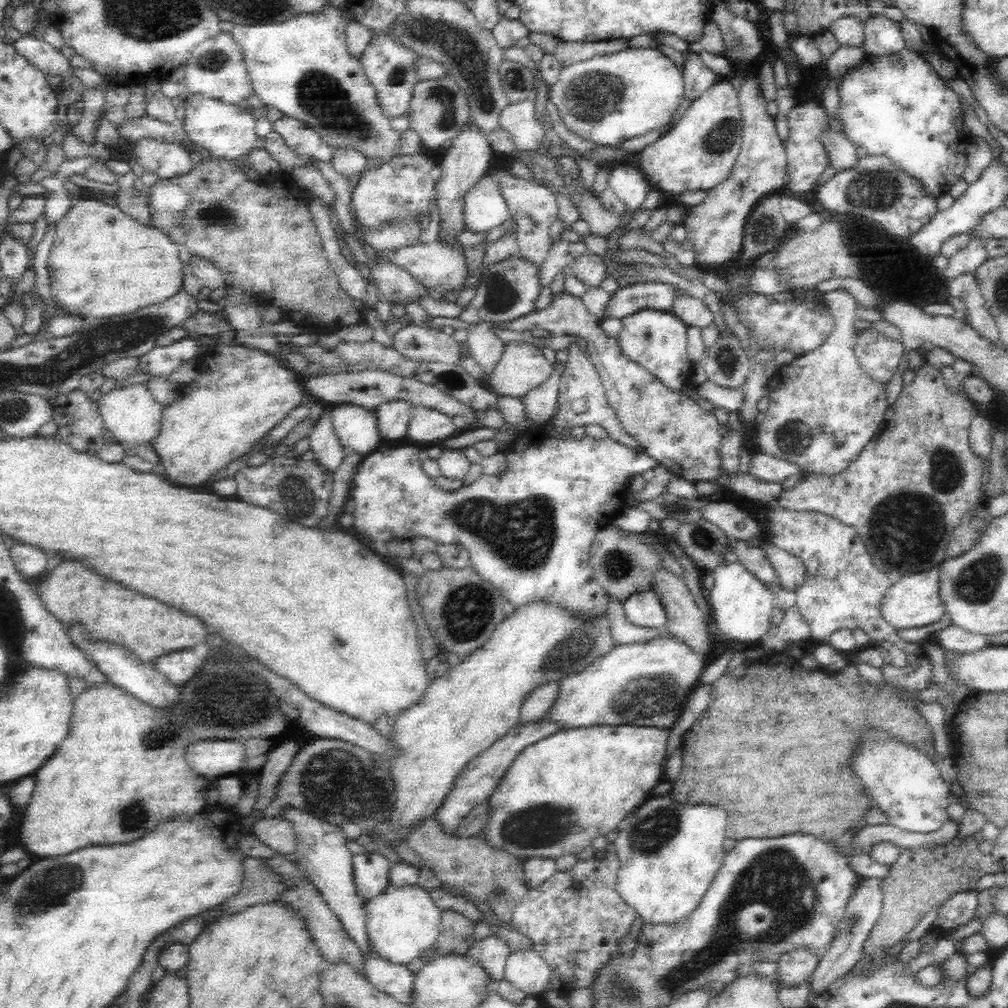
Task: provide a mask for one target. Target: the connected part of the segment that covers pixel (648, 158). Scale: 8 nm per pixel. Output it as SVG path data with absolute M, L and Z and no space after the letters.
M721 79L698 94L680 120L656 142L644 147L641 167L652 188L664 194L682 194L686 191L709 191L727 179L740 152L742 115L738 91L730 80Z

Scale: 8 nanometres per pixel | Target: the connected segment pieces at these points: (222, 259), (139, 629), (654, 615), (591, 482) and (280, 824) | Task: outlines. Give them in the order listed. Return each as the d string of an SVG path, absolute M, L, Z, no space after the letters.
M206 156L198 163L193 163L190 170L186 174L174 176L169 179L159 179L152 187L147 189L149 195L149 207L153 216L153 226L161 231L164 231L170 240L175 243L185 245L192 256L202 256L211 261L215 268L218 268L225 277L225 282L229 286L241 287L244 290L249 290L254 293L267 293L268 300L274 305L279 306L284 312L300 311L304 316L316 316L321 319L321 322L336 322L338 326L346 326L358 322L360 318L360 310L365 310L363 303L358 299L352 298L338 282L333 269L328 264L328 259L323 245L322 235L318 230L318 225L311 215L312 198L307 196L305 189L300 188L294 180L290 170L279 169L271 171L264 176L260 175L260 179L256 182L250 180L244 170L238 165L238 160L220 156Z
M63 559L53 570L48 570L42 578L44 580L40 584L34 584L36 595L44 609L59 623L69 629L78 628L81 632L80 637L86 639L88 643L98 643L98 645L108 643L108 645L120 647L134 654L134 657L144 665L153 666L153 662L161 656L204 643L204 636L209 630L200 619L167 606L155 598L128 590L120 583L100 577L92 573L88 567L84 567L80 561Z
M650 589L638 590L624 598L622 606L626 620L636 626L665 626L664 608L659 602L658 595Z
M538 424L519 433L504 451L506 468L500 474L482 474L469 486L446 492L421 469L419 449L416 448L415 443L406 442L406 446L374 451L362 457L349 493L356 503L353 524L358 530L384 542L424 535L438 544L462 546L469 552L469 566L498 589L516 612L528 608L526 604L540 602L546 608L556 608L567 616L588 623L607 618L611 598L593 578L588 552L596 534L608 527L616 516L616 513L606 514L614 508L612 497L618 496L622 507L629 477L660 466L655 458L644 450L635 451L612 438L586 436L575 439L566 432L558 433L546 424Z
M279 815L272 817L256 817L248 832L256 836L258 842L266 844L276 852L291 854L294 850L294 835L289 824Z

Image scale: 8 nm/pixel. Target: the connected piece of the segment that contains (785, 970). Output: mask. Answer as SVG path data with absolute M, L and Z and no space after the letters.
M797 945L779 957L780 981L792 985L814 973L821 960L821 948Z

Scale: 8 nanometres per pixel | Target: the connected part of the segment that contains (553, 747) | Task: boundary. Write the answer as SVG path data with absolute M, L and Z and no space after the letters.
M596 725L580 728L559 729L552 732L550 736L541 738L536 742L532 742L526 749L523 749L516 758L510 762L510 766L506 768L496 788L492 790L492 794L488 796L488 818L484 818L484 826L478 832L478 837L482 839L482 843L486 843L488 847L514 855L517 858L551 858L556 859L563 854L573 854L582 851L586 846L590 845L592 840L598 834L607 834L611 830L616 830L618 823L626 816L629 811L637 808L644 802L644 798L660 781L663 781L664 774L665 751L667 750L667 738L670 728L660 728L658 726L636 726L636 725Z

